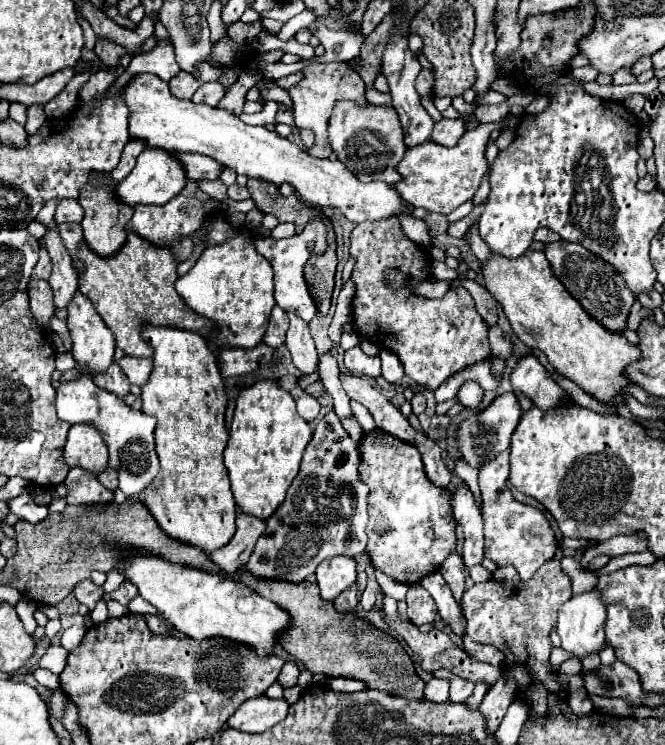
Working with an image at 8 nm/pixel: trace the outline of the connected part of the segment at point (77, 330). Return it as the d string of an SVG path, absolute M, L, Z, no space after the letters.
M76 291L72 303L68 305L68 329L72 337L72 355L76 363L84 367L84 371L90 377L106 373L106 369L114 363L114 335L102 321L102 317L96 313L94 305L80 291Z

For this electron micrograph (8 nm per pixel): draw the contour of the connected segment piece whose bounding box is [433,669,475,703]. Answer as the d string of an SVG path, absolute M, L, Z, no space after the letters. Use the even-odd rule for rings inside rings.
M440 669L433 673L439 679L446 679L450 682L449 698L456 703L465 702L472 694L475 684L469 680L463 679L446 669Z

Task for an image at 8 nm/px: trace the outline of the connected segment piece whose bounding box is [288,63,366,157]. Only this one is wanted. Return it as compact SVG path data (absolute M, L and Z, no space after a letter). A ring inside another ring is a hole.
M310 63L302 69L302 75L302 81L288 89L294 107L294 121L298 129L308 129L314 133L314 145L306 151L312 157L328 157L332 153L328 143L328 121L334 105L338 101L366 101L366 85L356 71L350 71L346 63Z

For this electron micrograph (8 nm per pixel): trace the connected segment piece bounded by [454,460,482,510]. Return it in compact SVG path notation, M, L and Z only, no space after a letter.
M457 460L455 462L455 474L463 479L466 484L470 487L470 490L474 493L474 498L476 499L476 503L478 503L478 507L480 510L482 509L482 498L480 495L480 489L478 485L478 473L477 469L466 465L464 461Z

